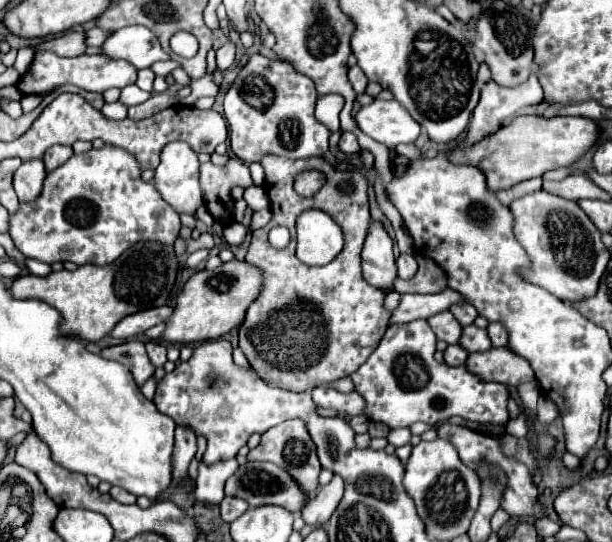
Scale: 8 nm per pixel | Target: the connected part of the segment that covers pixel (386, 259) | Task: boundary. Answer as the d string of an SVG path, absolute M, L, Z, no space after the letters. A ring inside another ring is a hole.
M379 222L371 224L363 246L363 278L385 294L393 292L393 282L397 278L393 242Z

